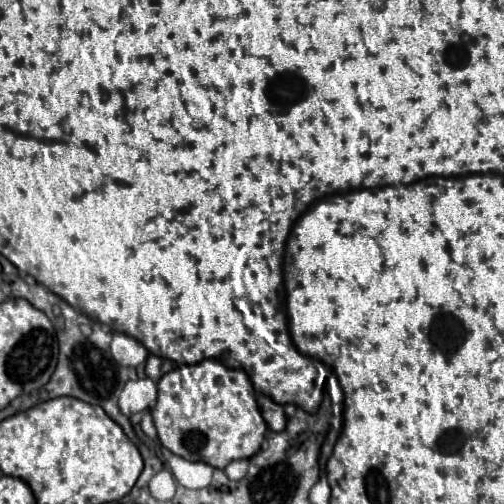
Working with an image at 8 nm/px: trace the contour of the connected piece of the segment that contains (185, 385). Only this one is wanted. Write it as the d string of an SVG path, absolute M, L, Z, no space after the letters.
M219 360L179 366L157 382L159 398L151 410L159 440L185 460L201 460L225 468L233 460L247 460L259 452L267 432L255 402L255 390L243 370L231 370Z

